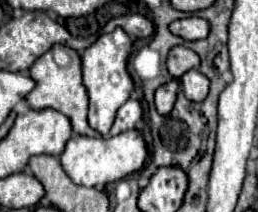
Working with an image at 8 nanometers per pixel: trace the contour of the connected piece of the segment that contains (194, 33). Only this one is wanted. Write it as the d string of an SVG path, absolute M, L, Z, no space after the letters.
M187 17L187 19L173 21L169 25L169 29L177 37L183 37L187 41L197 41L197 39L205 39L209 35L211 25L201 17Z

